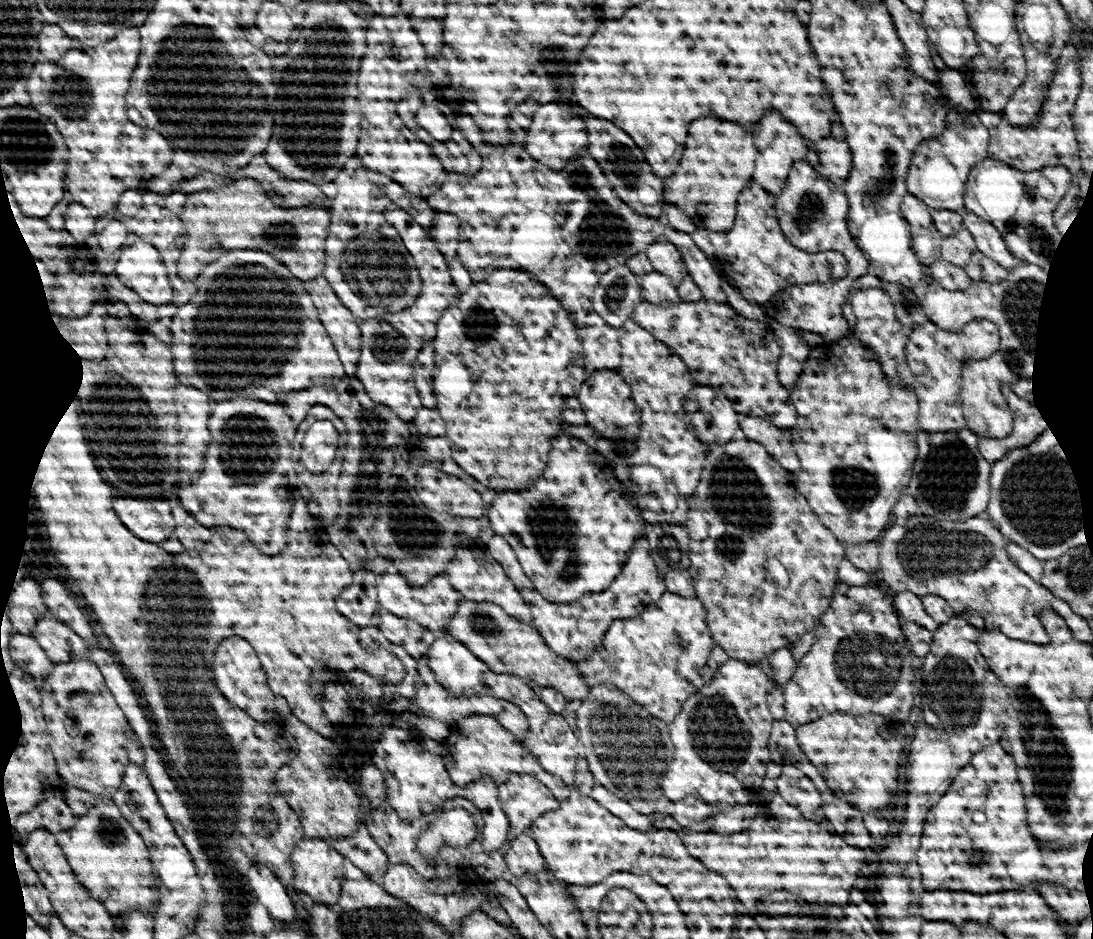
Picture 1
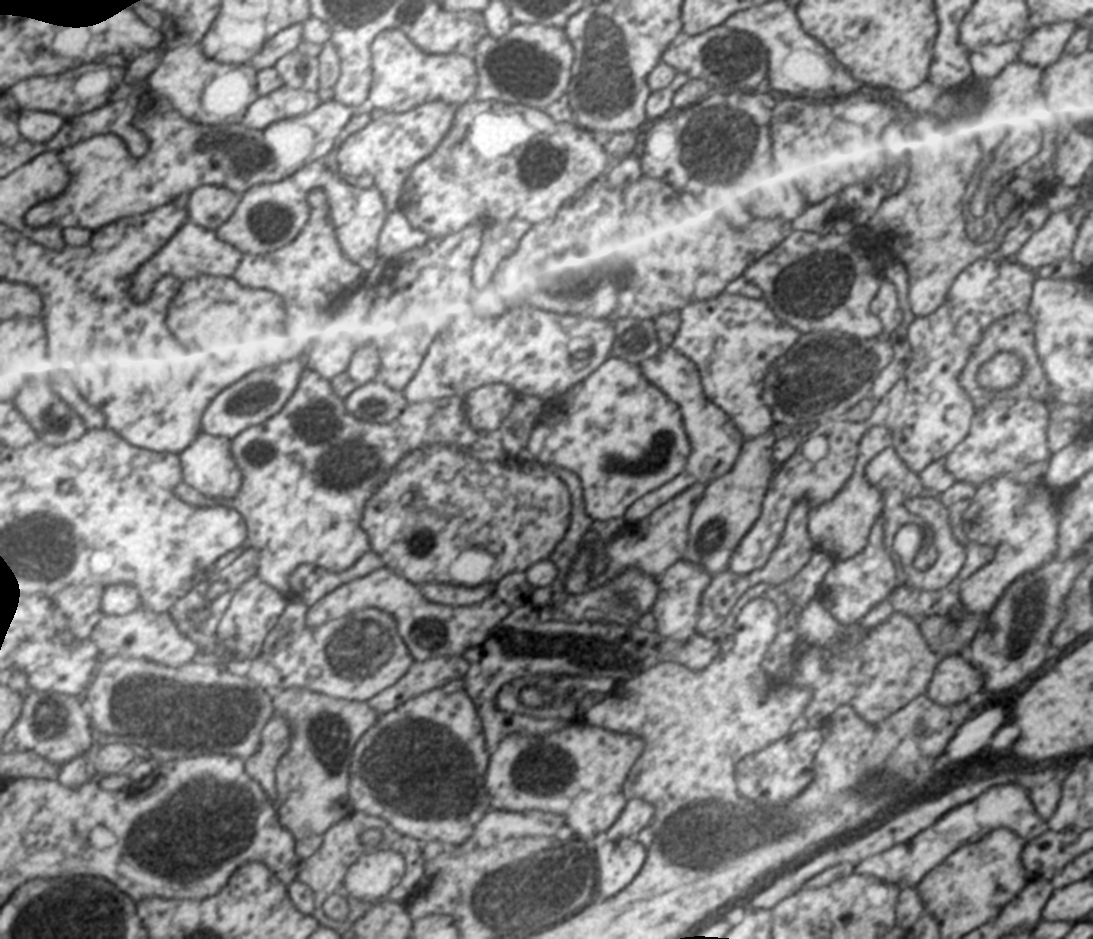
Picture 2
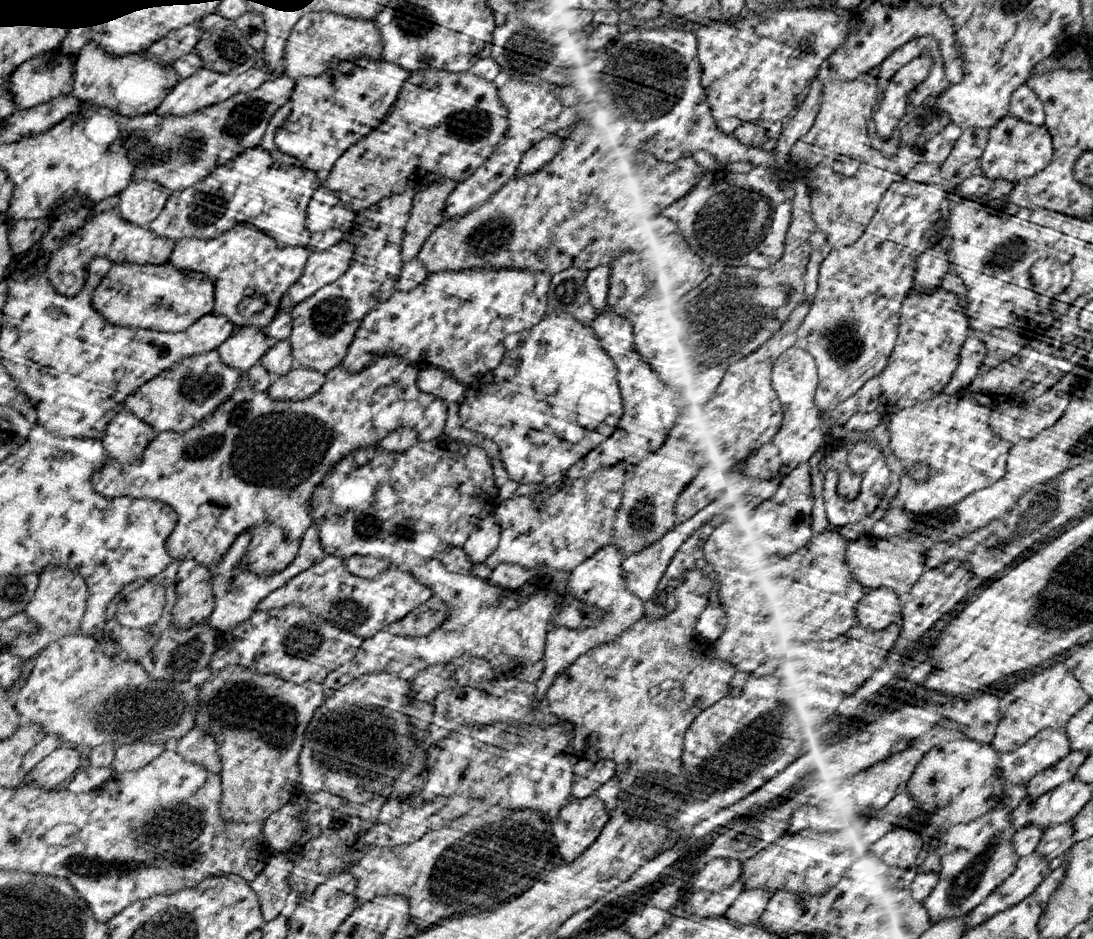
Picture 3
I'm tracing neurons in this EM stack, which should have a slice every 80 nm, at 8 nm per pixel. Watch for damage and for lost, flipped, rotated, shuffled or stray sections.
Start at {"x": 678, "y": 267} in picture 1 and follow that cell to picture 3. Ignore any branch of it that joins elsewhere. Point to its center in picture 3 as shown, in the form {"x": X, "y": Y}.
{"x": 249, "y": 344}

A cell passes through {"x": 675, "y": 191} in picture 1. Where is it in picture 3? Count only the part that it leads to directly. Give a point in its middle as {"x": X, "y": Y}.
{"x": 156, "y": 298}

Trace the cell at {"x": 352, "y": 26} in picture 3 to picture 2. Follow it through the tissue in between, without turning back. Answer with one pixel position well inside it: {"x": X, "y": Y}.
{"x": 404, "y": 78}

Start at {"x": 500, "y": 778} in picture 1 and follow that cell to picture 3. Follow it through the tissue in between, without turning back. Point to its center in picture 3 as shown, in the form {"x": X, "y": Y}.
{"x": 796, "y": 375}

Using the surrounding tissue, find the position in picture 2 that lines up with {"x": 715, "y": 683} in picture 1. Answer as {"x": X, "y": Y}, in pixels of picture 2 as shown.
{"x": 763, "y": 290}

